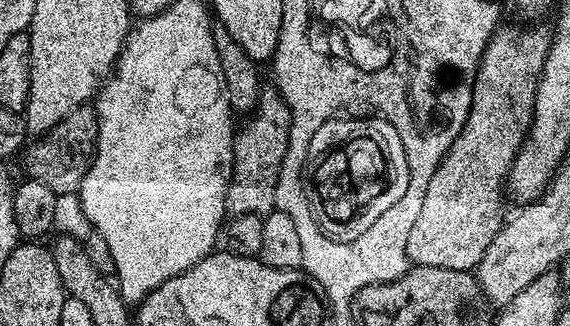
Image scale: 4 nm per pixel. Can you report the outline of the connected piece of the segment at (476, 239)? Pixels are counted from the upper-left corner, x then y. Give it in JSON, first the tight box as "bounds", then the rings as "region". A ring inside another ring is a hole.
{"bounds":[406,24,552,271],"region":[[[504,24],[492,34],[484,55],[480,57],[480,66],[476,69],[476,78],[472,82],[472,103],[468,118],[462,132],[454,140],[454,144],[450,144],[446,156],[438,164],[434,176],[430,176],[430,188],[426,188],[426,196],[422,200],[422,213],[414,223],[414,228],[410,228],[406,252],[411,265],[475,271],[486,248],[490,248],[490,240],[494,240],[494,236],[504,225],[508,173],[532,126],[536,85],[540,79],[542,64],[546,60],[546,52],[552,43],[549,27],[538,25],[542,24],[522,25],[524,28]]]}

